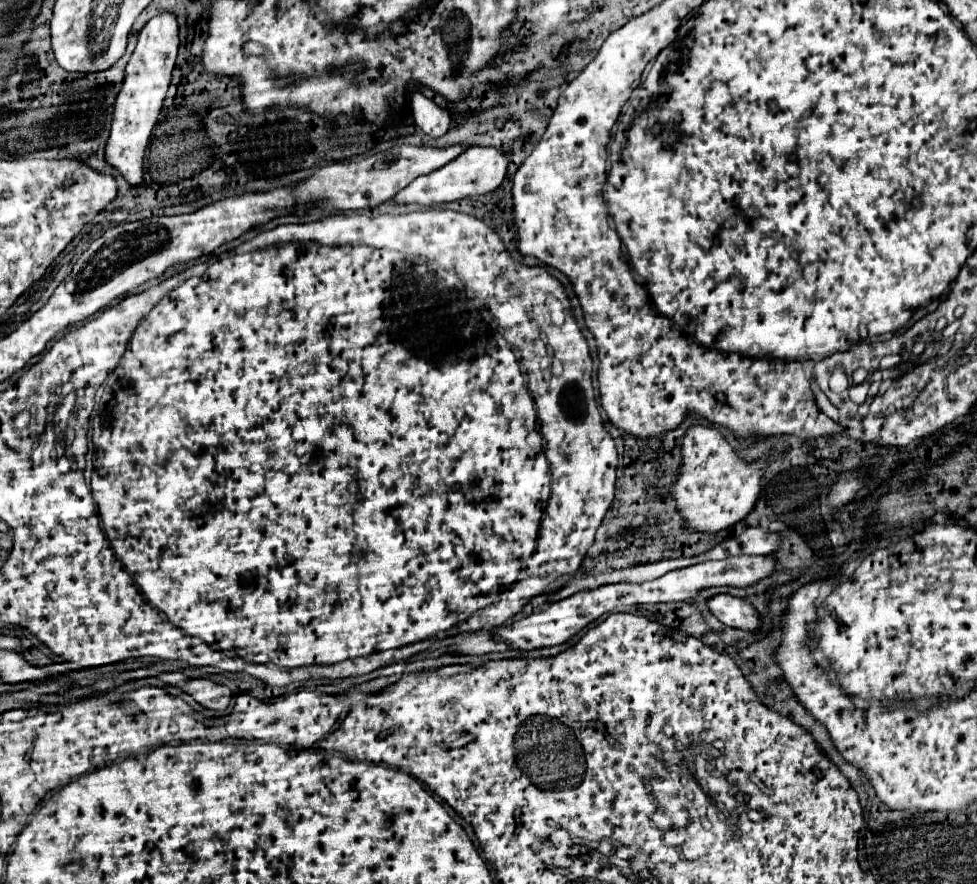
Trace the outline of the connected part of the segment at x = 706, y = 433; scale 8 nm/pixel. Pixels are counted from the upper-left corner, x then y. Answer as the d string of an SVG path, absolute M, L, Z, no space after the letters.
M692 425L684 439L682 439L682 467L678 481L672 489L672 497L678 503L678 511L694 531L704 531L704 533L716 533L720 529L726 529L738 521L742 521L754 507L758 495L760 495L760 477L762 477L762 467L764 461L758 463L744 463L738 459L728 445L728 441L714 429L714 427L704 427L704 425Z

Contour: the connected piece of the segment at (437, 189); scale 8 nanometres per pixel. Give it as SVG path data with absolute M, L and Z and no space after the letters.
M470 147L464 153L460 153L456 159L440 167L438 171L432 171L428 175L416 177L410 185L406 185L402 191L398 191L390 203L396 205L434 205L434 203L450 203L458 201L464 197L474 197L474 195L484 195L500 187L504 175L506 175L506 157L502 151L494 147Z

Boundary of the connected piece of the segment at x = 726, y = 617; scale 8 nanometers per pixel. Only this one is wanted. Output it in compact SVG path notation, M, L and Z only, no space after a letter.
M726 593L714 595L706 601L710 613L722 621L728 627L734 629L744 629L744 631L756 631L758 629L758 613L754 611L754 607L750 607L750 603L746 603L740 597L732 597Z

